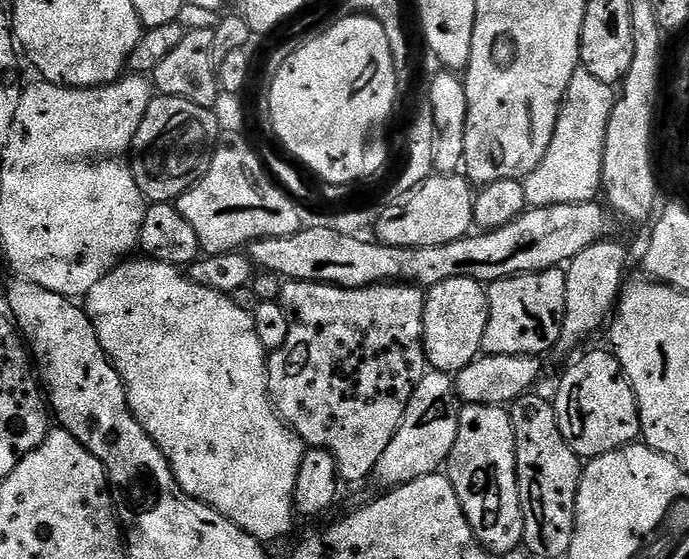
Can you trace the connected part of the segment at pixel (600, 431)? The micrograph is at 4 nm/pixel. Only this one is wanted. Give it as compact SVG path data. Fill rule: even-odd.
M611 351L588 352L577 364L572 364L564 372L560 380L560 389L554 395L558 430L562 430L562 438L581 458L605 456L619 448L625 448L640 436L640 407L632 389L632 383L624 376L622 366Z

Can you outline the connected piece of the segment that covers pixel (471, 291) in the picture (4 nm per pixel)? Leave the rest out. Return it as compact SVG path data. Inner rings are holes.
M450 278L427 289L424 298L424 358L429 369L455 374L474 362L482 352L482 338L488 321L488 294L485 285L470 278Z

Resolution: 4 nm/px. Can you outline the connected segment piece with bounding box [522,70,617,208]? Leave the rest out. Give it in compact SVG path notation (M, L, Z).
M578 70L570 78L550 146L536 169L522 183L526 202L533 208L555 204L593 202L601 195L604 179L604 139L617 93L613 85L598 82L594 74Z

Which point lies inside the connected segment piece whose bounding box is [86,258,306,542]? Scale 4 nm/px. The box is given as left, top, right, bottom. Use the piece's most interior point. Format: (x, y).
(196, 377)

